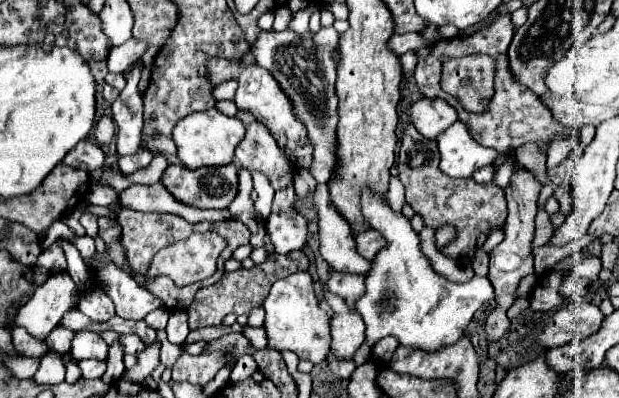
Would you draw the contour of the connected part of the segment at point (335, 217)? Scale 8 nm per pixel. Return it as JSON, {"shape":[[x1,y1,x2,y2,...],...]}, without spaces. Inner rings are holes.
{"shape":[[319,184,315,190,313,206,319,218,319,240,321,240,321,256,329,262,333,270,341,270,345,274,369,274,371,260,361,258,355,250,353,238,349,238,349,224,343,216,331,206,327,184]]}

